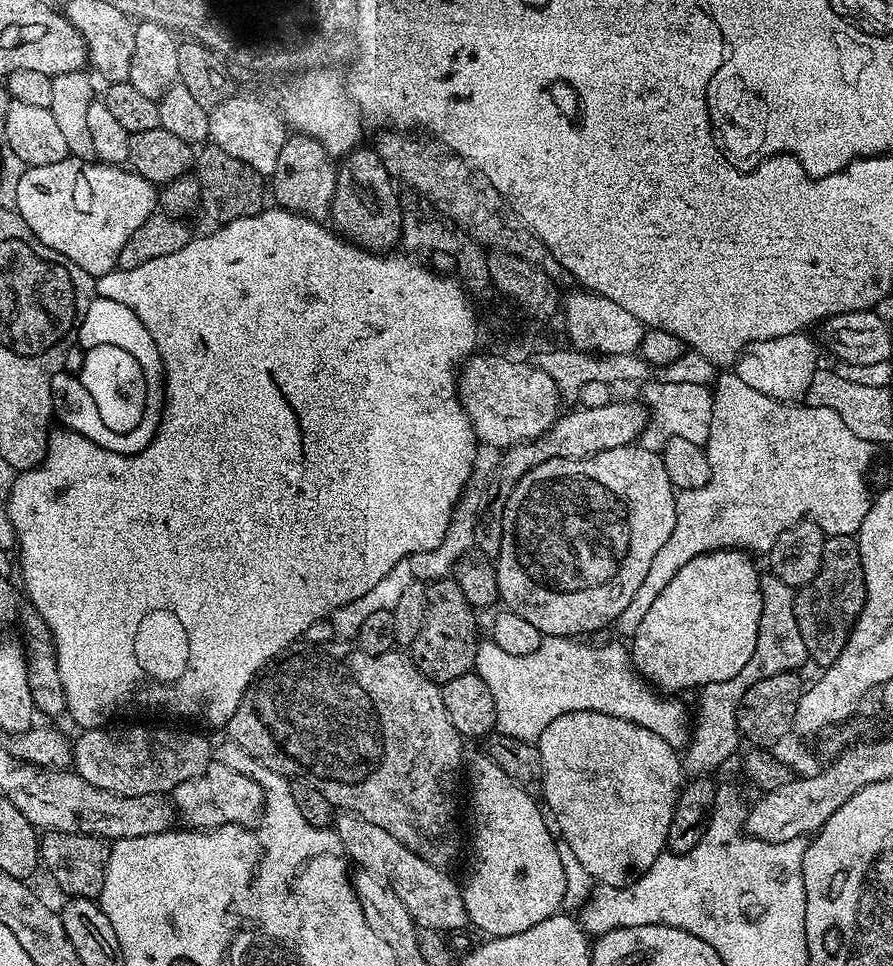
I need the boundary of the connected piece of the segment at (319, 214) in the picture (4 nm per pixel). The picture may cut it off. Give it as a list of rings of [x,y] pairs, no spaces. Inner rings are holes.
[[[289,135],[278,153],[278,166],[274,166],[270,177],[271,199],[273,196],[276,199],[273,201],[279,207],[308,220],[327,221],[332,210],[338,171],[333,160],[331,154],[322,146],[322,142],[313,136]]]

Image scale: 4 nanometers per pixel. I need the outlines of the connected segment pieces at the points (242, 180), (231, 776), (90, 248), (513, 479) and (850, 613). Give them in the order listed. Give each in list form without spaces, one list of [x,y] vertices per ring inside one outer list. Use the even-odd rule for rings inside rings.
[[[208,142],[195,153],[194,175],[200,191],[200,208],[217,225],[223,226],[234,222],[238,218],[250,218],[254,214],[263,212],[266,207],[266,180],[246,162],[238,162],[226,150]]]
[[[209,762],[202,774],[173,788],[170,799],[179,819],[181,816],[192,830],[221,828],[227,824],[252,826],[264,811],[264,795],[258,784],[246,778],[246,774],[238,774],[238,770],[230,770],[230,766],[219,762]]]
[[[69,158],[50,166],[25,167],[15,211],[50,250],[58,250],[93,278],[112,271],[126,238],[158,208],[158,188],[124,166]]]
[[[611,402],[606,406],[586,408],[576,406],[573,412],[565,411],[557,416],[548,432],[543,432],[537,440],[526,440],[523,444],[515,444],[507,449],[500,460],[500,469],[496,472],[496,484],[500,487],[498,496],[489,499],[478,529],[478,548],[482,554],[495,558],[502,546],[502,514],[504,513],[504,497],[510,495],[512,487],[521,480],[534,466],[542,466],[542,462],[550,462],[554,458],[570,458],[581,460],[583,456],[593,456],[607,448],[617,448],[627,444],[636,444],[641,439],[649,421],[647,407],[636,404],[618,404]]]
[[[856,536],[827,537],[818,574],[814,574],[811,582],[796,592],[794,602],[794,618],[798,618],[798,630],[802,630],[808,658],[813,665],[827,666],[842,654],[842,646],[846,646],[848,634],[860,617],[865,598],[859,539]]]

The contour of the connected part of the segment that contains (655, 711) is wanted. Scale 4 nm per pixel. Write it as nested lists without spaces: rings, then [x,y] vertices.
[[[545,636],[533,653],[508,654],[497,646],[491,638],[481,639],[476,645],[476,675],[490,686],[496,703],[496,728],[499,735],[525,741],[539,741],[540,735],[562,714],[571,712],[601,712],[614,718],[629,720],[654,730],[664,740],[675,741],[680,732],[679,699],[671,695],[661,695],[642,679],[632,666],[632,658],[627,647],[620,644],[583,644],[585,641],[570,636]]]

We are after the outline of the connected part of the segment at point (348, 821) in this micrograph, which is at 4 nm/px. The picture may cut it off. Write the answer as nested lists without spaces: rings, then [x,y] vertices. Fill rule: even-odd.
[[[340,814],[335,817],[334,830],[340,839],[343,855],[357,869],[377,876],[388,885],[398,898],[402,898],[402,906],[416,921],[420,928],[433,928],[435,932],[451,934],[459,928],[468,928],[470,921],[464,905],[464,894],[459,883],[455,884],[443,868],[436,868],[430,862],[418,858],[394,834],[386,834],[382,826],[374,826],[374,822],[366,822],[355,814]]]

